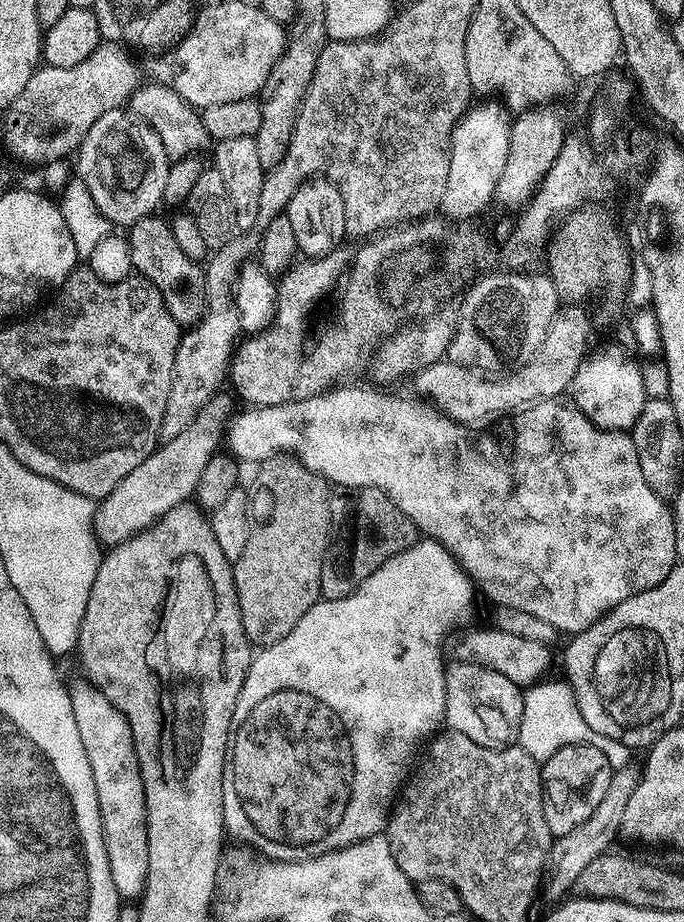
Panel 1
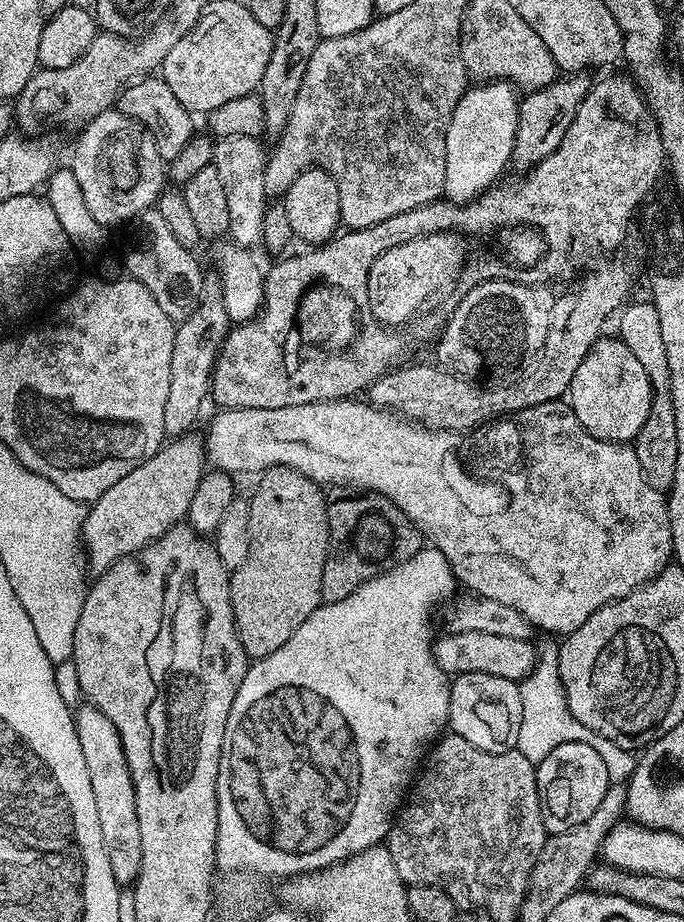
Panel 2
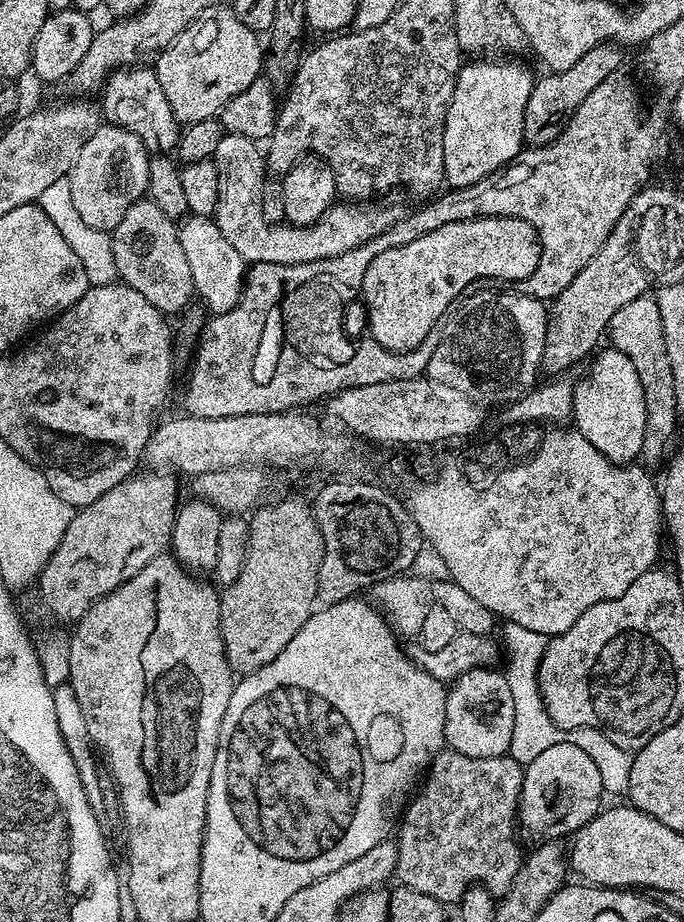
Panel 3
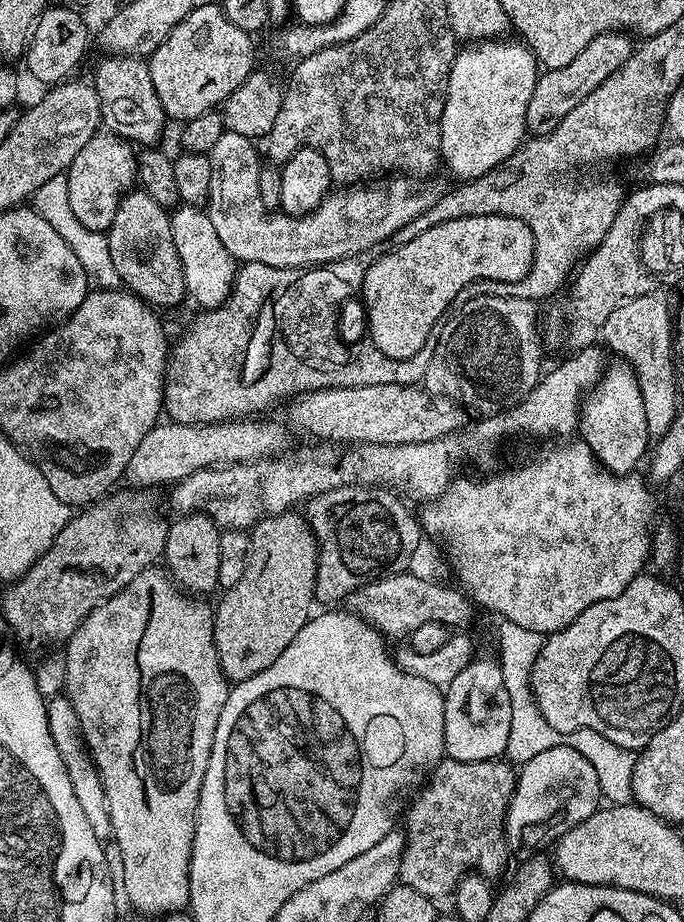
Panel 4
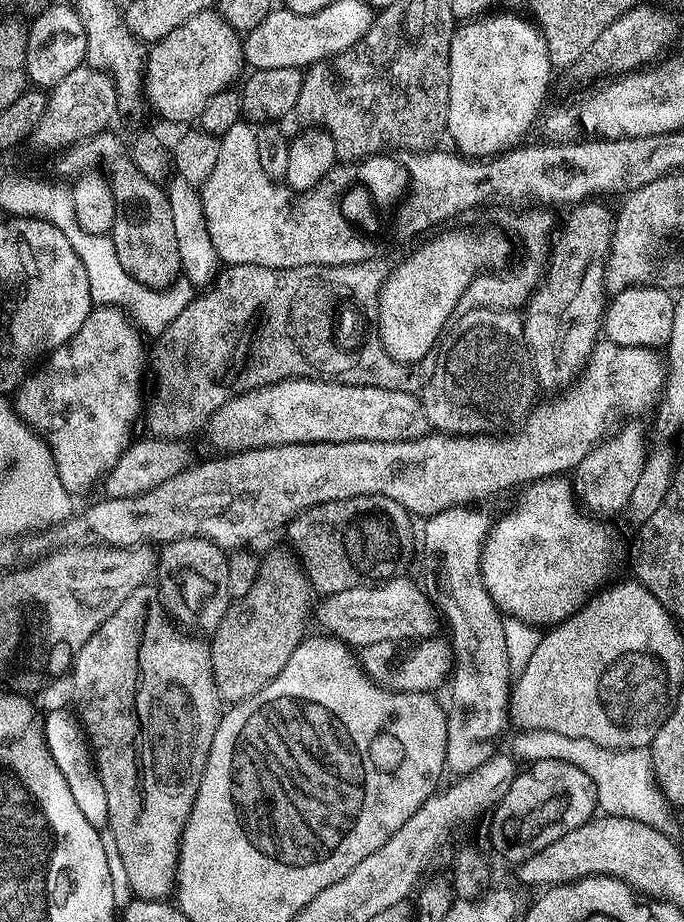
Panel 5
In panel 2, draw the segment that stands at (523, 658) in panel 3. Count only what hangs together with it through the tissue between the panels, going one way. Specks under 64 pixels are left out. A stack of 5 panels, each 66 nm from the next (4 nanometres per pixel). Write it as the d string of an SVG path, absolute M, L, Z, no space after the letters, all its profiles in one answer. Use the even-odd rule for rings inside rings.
M540 648L535 668L530 675L519 681L520 697L522 698L522 726L518 726L518 742L516 748L526 758L539 762L554 750L556 744L562 742L586 742L586 746L594 746L598 754L606 762L608 779L612 782L627 782L638 763L637 757L631 751L614 742L610 738L602 738L594 730L582 726L574 714L570 714L566 693L560 685L560 671L556 665L557 653L548 648ZM633 756L633 757L632 757Z

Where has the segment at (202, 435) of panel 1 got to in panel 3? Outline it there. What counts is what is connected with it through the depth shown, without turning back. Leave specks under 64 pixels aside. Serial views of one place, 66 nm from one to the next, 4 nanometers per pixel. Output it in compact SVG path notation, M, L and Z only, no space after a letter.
M148 470L145 473L145 476L133 474L118 486L114 486L114 490L106 490L106 494L98 498L98 502L90 502L90 506L79 509L73 515L70 526L66 526L62 542L58 542L54 554L48 559L38 577L40 600L54 619L69 622L80 620L86 614L86 610L90 610L93 602L103 598L108 588L136 572L168 539L168 534L175 526L178 509L177 477L168 470Z

